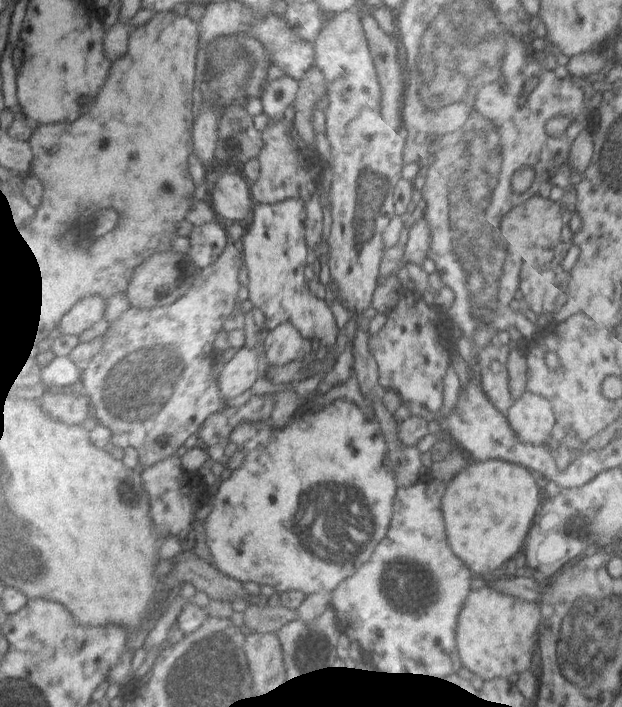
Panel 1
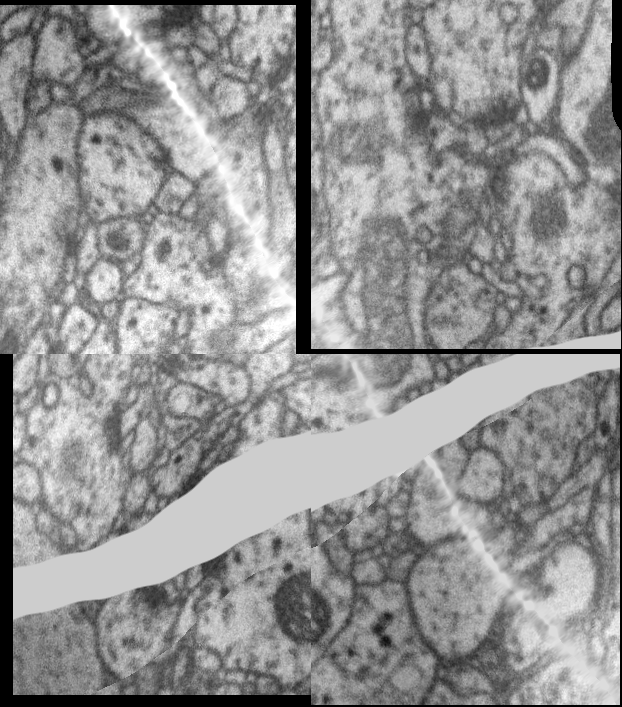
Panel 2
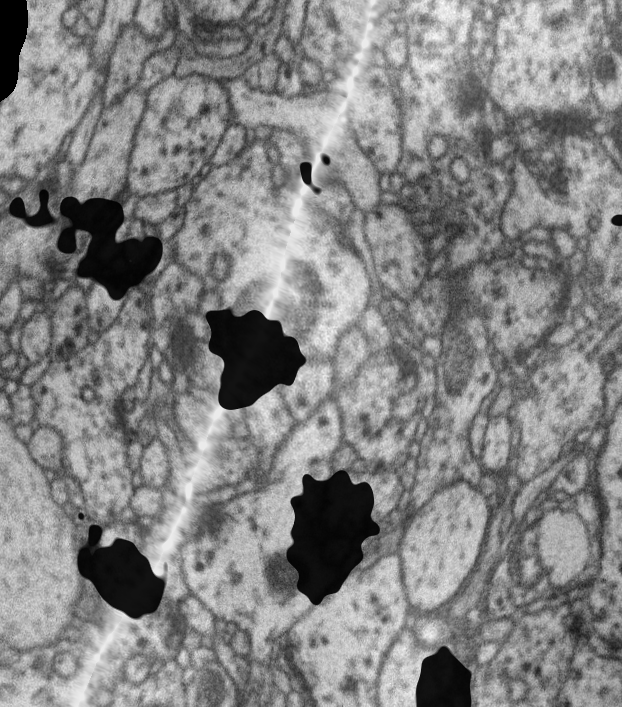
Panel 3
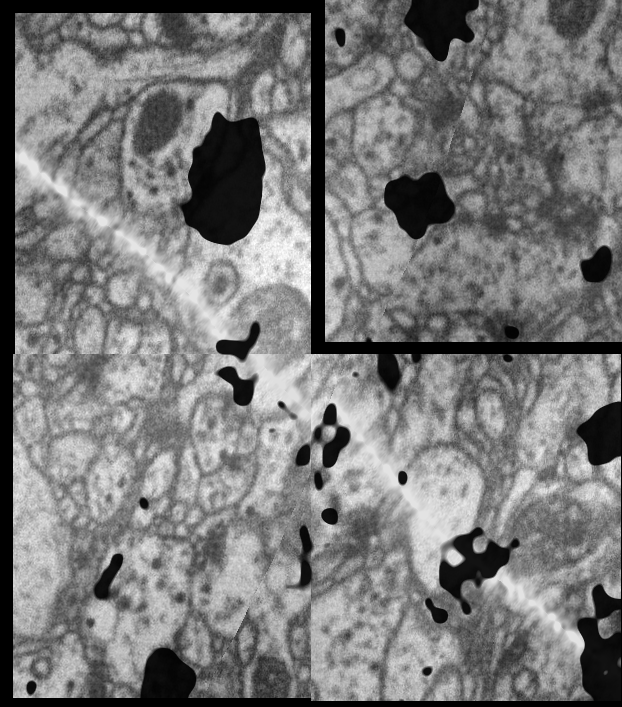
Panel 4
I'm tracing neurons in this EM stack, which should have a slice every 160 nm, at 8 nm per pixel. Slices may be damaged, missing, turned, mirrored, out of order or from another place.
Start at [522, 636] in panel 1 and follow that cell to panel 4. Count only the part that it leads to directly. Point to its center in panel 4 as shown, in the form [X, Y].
[420, 651]

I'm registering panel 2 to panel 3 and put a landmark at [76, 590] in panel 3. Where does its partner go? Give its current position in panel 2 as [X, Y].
[75, 674]

